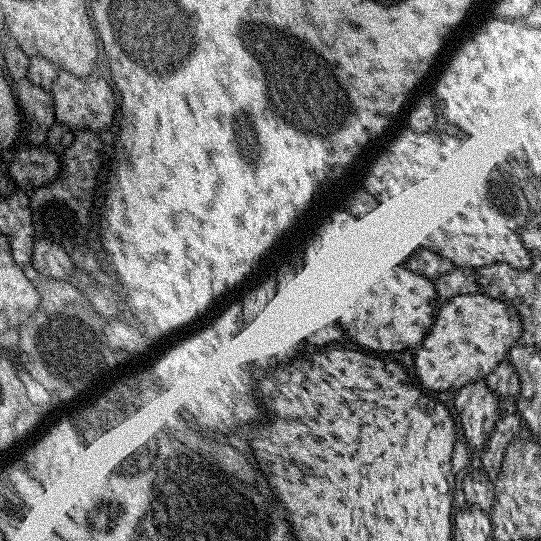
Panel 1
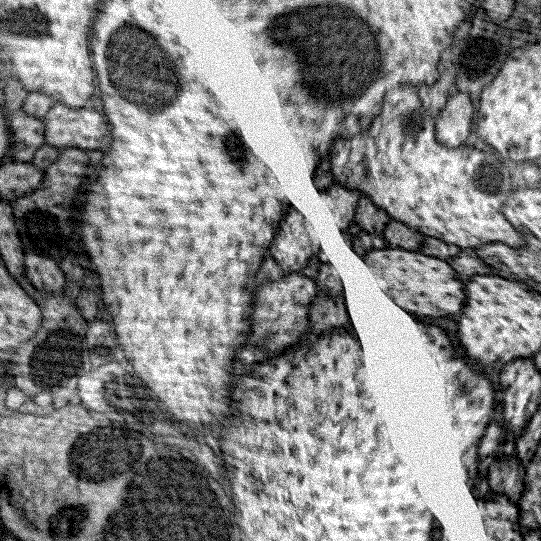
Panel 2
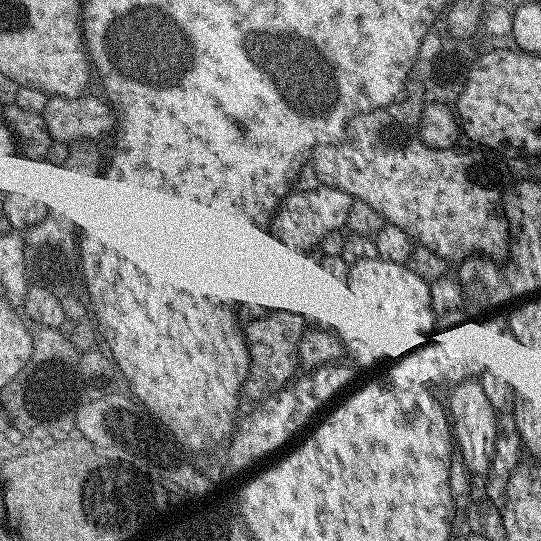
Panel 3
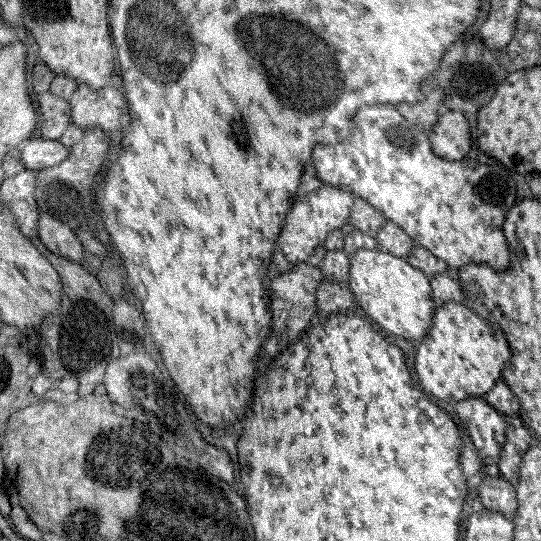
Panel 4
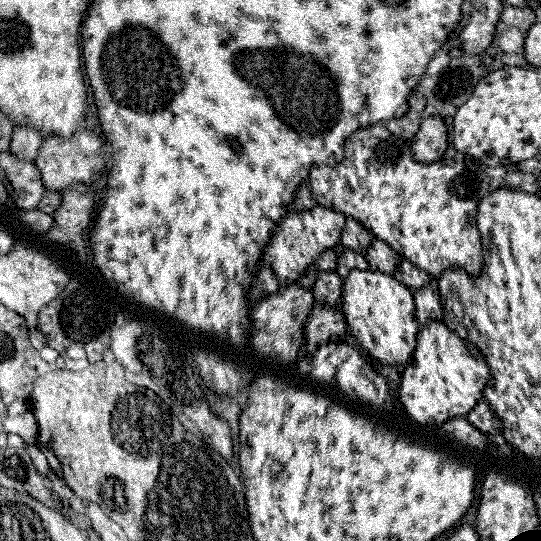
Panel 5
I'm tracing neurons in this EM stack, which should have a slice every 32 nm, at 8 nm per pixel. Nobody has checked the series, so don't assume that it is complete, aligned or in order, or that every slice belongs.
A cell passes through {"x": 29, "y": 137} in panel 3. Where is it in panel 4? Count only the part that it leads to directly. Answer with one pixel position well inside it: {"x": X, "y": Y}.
{"x": 57, "y": 113}

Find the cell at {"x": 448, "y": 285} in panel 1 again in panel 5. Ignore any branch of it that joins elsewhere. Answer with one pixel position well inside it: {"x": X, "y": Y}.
{"x": 428, "y": 303}

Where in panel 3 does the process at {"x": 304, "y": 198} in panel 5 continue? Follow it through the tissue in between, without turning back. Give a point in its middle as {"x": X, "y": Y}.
{"x": 308, "y": 180}

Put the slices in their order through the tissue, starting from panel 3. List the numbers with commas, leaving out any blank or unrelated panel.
3, 5, 4, 2, 1

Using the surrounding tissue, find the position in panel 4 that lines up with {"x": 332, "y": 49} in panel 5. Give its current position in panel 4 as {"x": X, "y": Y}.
{"x": 326, "y": 18}

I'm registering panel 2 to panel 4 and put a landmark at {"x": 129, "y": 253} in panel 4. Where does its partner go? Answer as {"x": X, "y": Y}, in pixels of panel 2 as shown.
{"x": 106, "y": 270}

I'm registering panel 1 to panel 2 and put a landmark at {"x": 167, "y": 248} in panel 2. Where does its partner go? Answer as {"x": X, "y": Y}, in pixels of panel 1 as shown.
{"x": 189, "y": 260}

